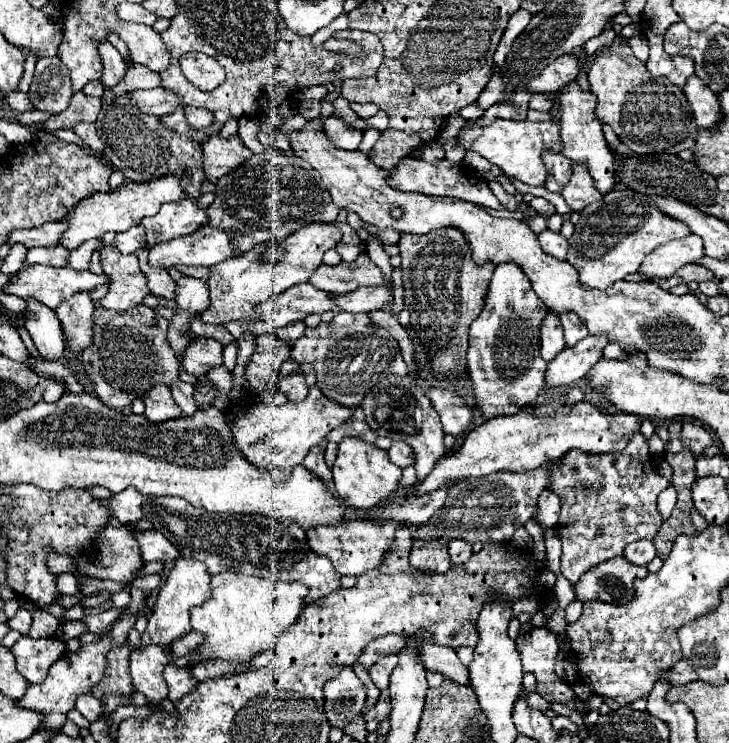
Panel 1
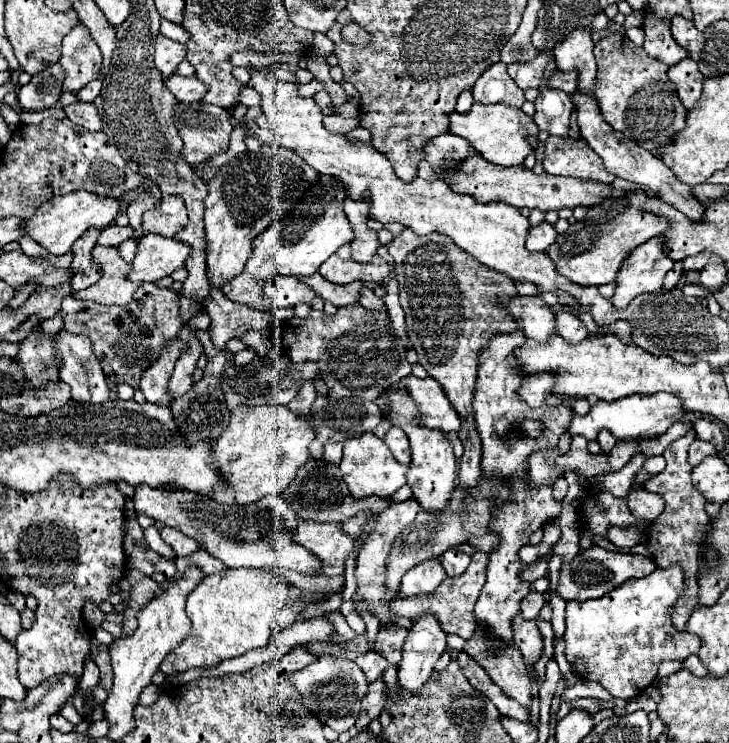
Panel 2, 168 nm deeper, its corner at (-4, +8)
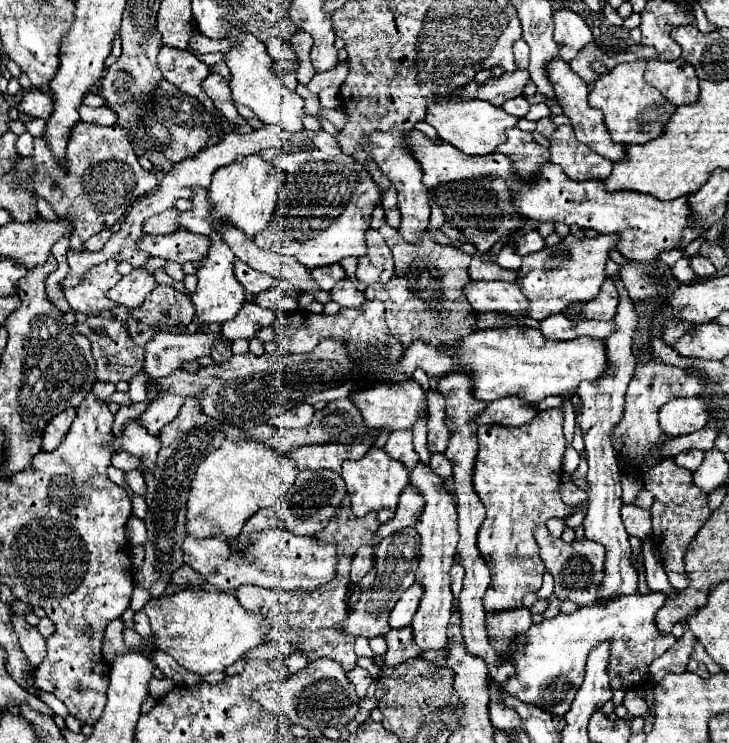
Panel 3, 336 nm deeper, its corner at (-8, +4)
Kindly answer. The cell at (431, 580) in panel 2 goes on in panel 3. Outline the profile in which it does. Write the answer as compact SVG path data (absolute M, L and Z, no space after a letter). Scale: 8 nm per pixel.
M419 583L411 585L397 601L397 605L393 607L391 615L389 615L389 625L393 629L397 627L407 627L411 625L411 619L415 615L415 607L419 607L419 599L423 597L423 587Z

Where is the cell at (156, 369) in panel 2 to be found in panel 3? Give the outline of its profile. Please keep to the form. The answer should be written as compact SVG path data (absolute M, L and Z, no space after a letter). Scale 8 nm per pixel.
M159 333L155 335L155 339L151 339L151 343L147 343L145 349L145 373L149 375L147 379L147 399L155 399L159 395L159 385L157 379L171 375L173 371L181 369L185 361L195 361L203 355L211 353L211 345L217 337L211 333L195 333L195 335L173 335L173 333Z

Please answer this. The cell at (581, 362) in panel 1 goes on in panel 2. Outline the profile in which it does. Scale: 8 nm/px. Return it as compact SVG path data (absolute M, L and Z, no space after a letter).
M549 373L545 375L531 375L527 379L523 379L521 387L519 387L519 397L531 407L541 407L545 403L545 399L551 395L549 387L553 385L553 377Z

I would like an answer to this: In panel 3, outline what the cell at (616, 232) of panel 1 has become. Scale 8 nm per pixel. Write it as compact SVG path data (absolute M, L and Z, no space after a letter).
M569 233L561 243L553 247L545 247L543 251L531 253L523 257L523 265L519 269L517 285L527 295L531 303L531 315L533 319L541 321L547 315L565 311L565 307L571 301L587 303L595 299L603 287L605 279L605 267L611 259L611 251L617 249L619 235L597 235L593 239L589 237L575 237Z

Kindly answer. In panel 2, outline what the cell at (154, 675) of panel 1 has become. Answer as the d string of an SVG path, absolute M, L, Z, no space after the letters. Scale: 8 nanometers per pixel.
M227 569L223 573L205 575L199 585L187 595L187 617L191 621L191 633L187 639L173 649L161 663L161 671L165 675L175 675L179 671L187 671L191 667L215 667L223 659L233 659L245 655L251 649L265 647L271 639L271 621L285 607L285 599L289 595L289 583L277 575L265 573L263 569Z

